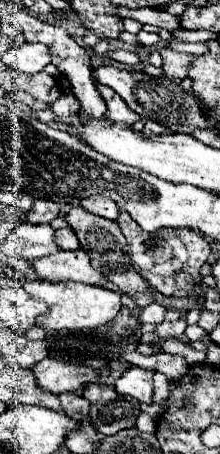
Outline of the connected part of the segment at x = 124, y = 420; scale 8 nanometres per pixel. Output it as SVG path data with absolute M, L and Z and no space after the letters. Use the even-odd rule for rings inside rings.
M92 383L82 391L90 401L90 421L102 435L116 435L122 429L134 427L140 405L132 397L118 397L114 387L106 383Z

